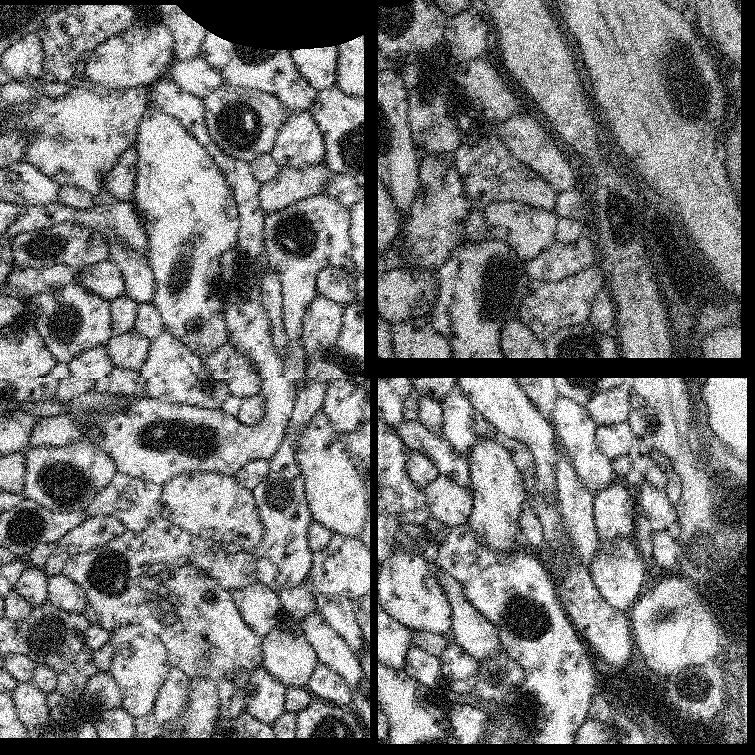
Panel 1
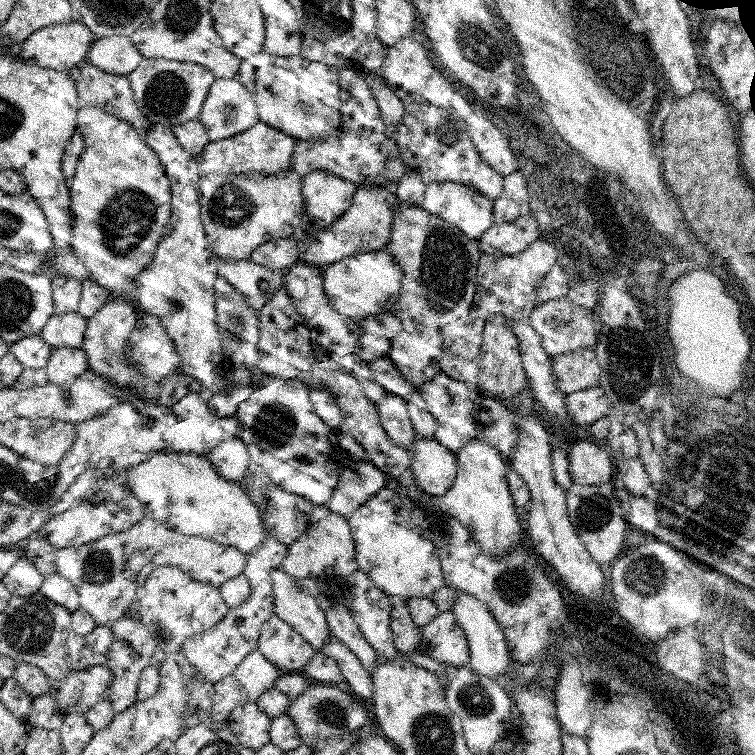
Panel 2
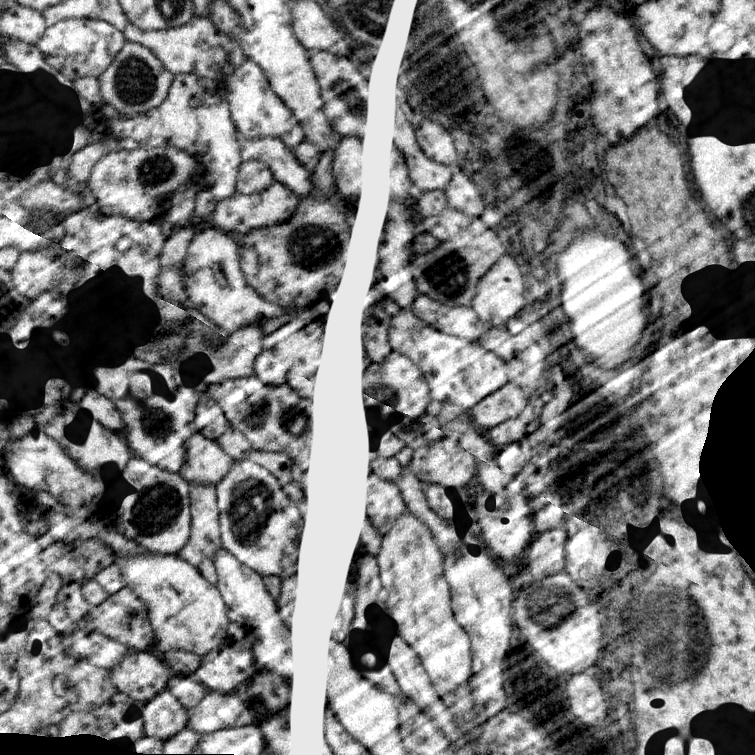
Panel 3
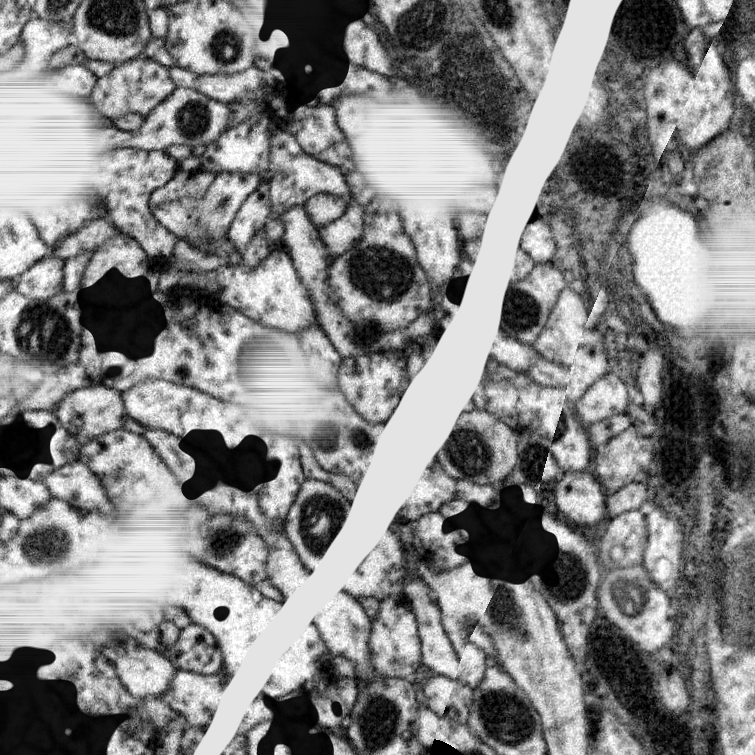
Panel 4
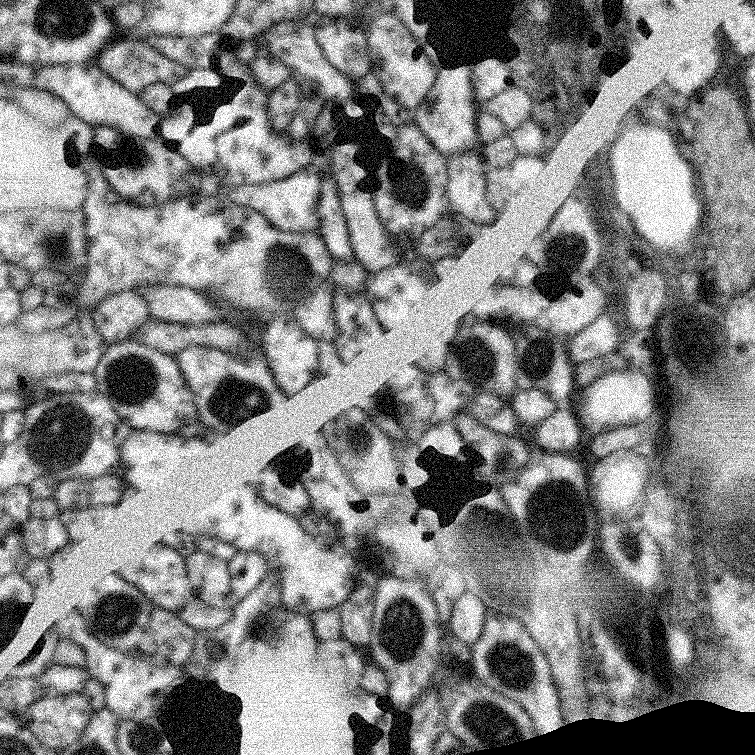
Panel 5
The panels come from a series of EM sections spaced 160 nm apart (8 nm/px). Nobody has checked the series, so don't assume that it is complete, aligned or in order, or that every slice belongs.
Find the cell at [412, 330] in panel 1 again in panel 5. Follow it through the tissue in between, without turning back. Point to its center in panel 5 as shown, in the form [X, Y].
[402, 295]

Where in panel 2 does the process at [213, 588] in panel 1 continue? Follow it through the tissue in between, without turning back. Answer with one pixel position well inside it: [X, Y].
[176, 606]

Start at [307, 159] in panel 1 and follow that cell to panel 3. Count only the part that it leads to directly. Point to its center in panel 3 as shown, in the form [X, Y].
[135, 82]

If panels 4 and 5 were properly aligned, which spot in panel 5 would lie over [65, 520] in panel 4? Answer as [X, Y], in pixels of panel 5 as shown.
[82, 418]

